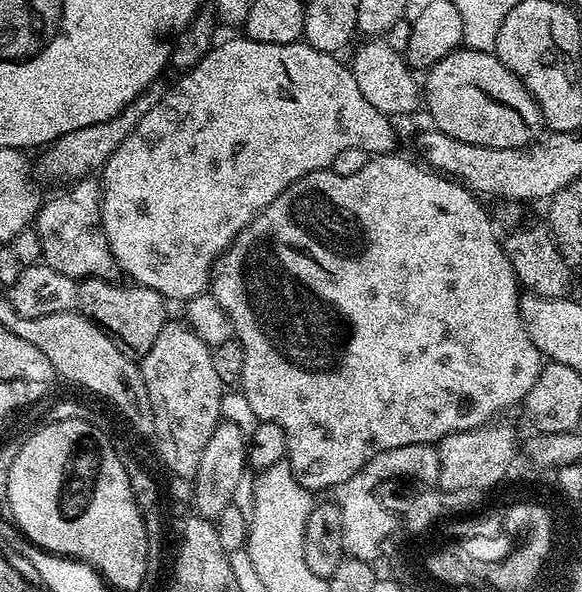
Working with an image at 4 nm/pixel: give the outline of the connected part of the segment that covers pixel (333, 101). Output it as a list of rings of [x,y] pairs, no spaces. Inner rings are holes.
[[[245,37],[230,39],[227,43],[214,45],[196,66],[181,76],[178,84],[167,86],[166,96],[146,114],[132,129],[131,135],[108,157],[108,161],[100,168],[102,184],[102,228],[106,240],[118,262],[119,268],[131,275],[133,282],[139,287],[156,289],[167,301],[179,299],[185,301],[203,294],[210,286],[210,274],[214,272],[214,263],[226,252],[230,243],[260,214],[269,203],[276,201],[288,185],[300,181],[313,171],[324,171],[333,168],[336,156],[343,149],[364,149],[371,157],[389,155],[395,150],[394,127],[391,116],[380,113],[376,105],[372,105],[360,93],[351,68],[341,63],[337,54],[328,51],[317,51],[305,41],[288,45],[268,45],[257,43]]]

